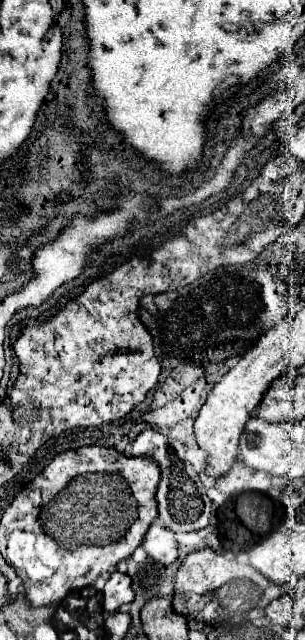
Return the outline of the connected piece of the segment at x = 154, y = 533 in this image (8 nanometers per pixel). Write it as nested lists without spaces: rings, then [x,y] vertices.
[[[160,524],[150,526],[142,542],[142,548],[148,552],[148,556],[152,556],[162,564],[174,564],[178,560],[178,544],[176,544],[174,532]]]

